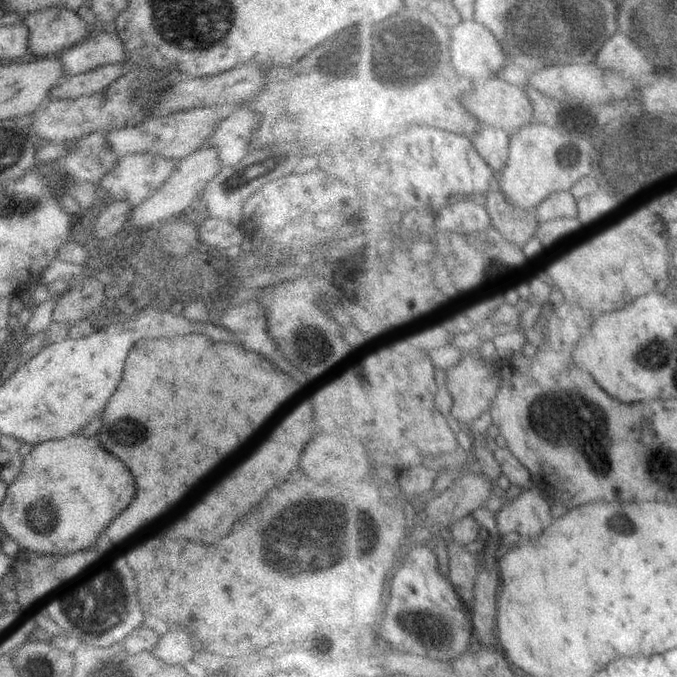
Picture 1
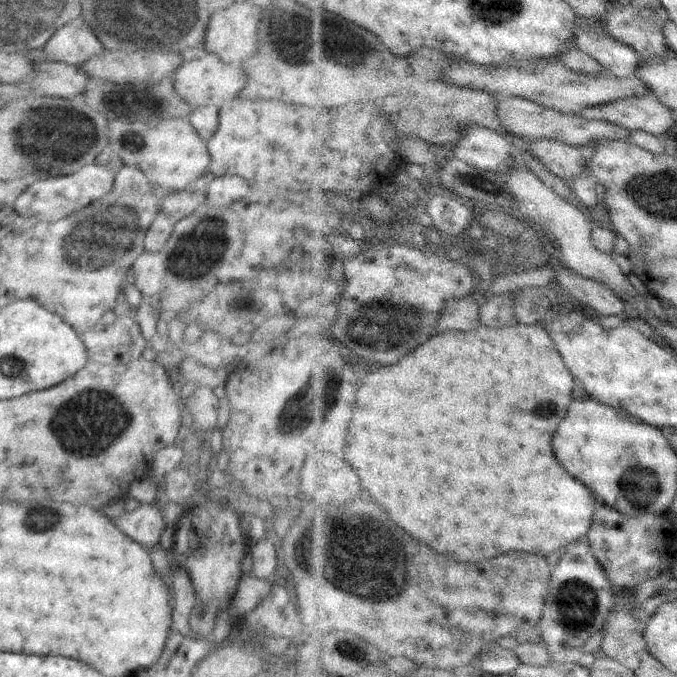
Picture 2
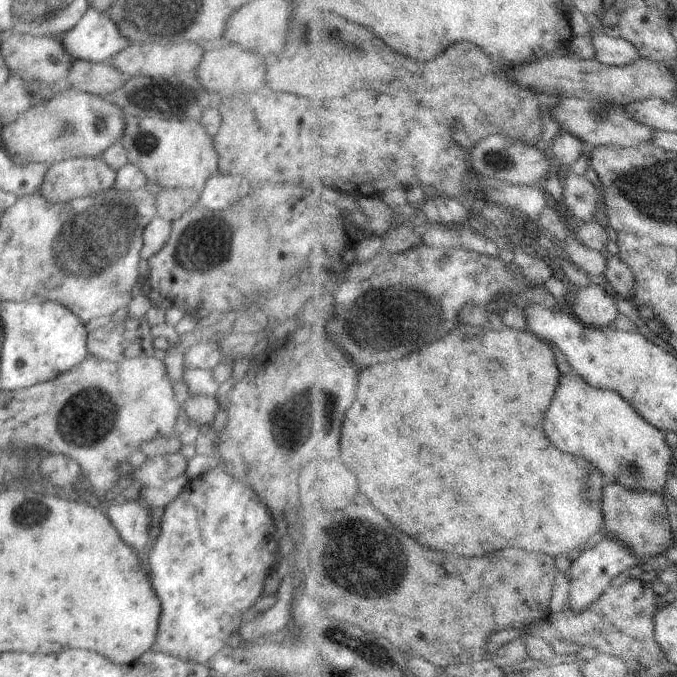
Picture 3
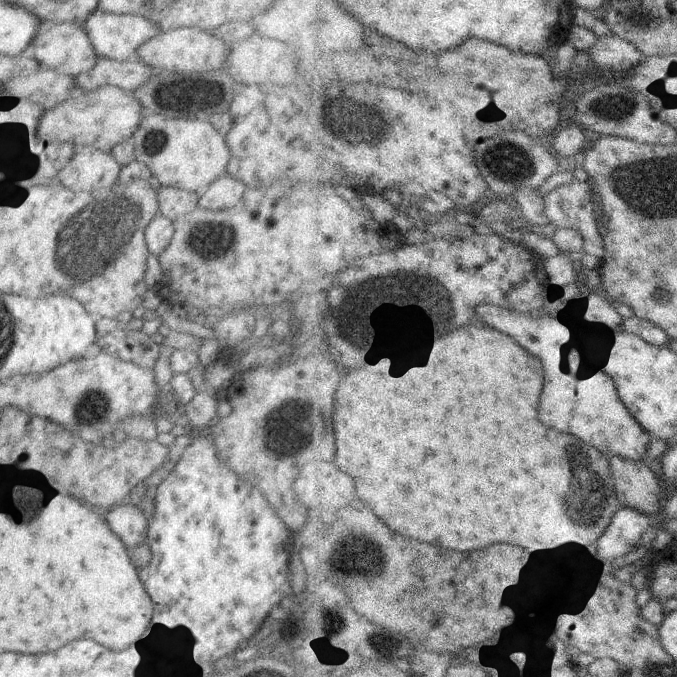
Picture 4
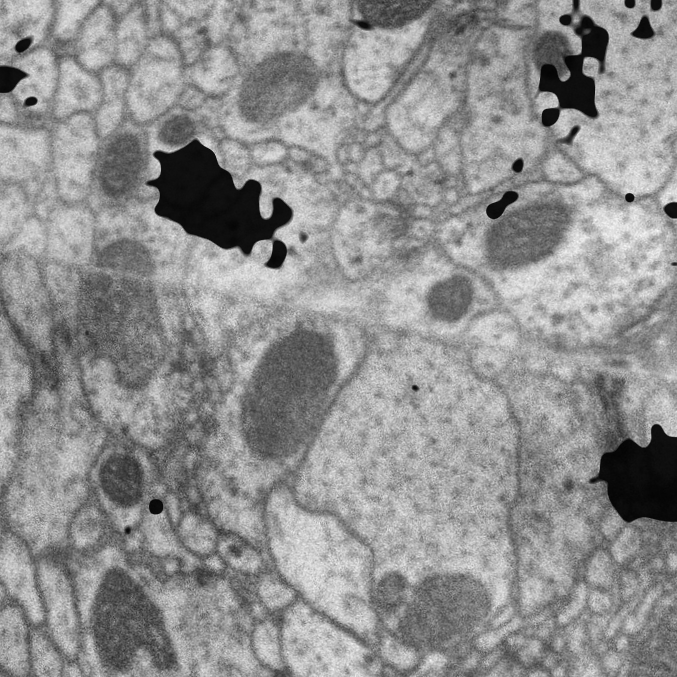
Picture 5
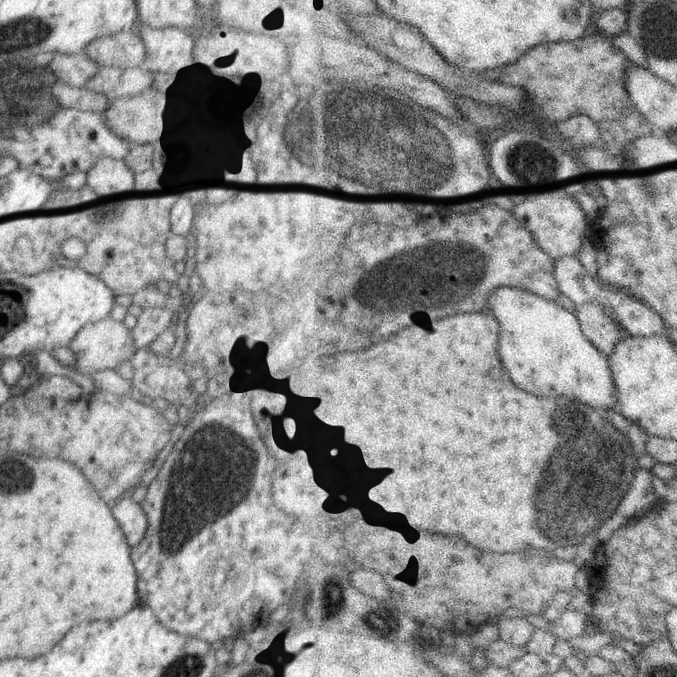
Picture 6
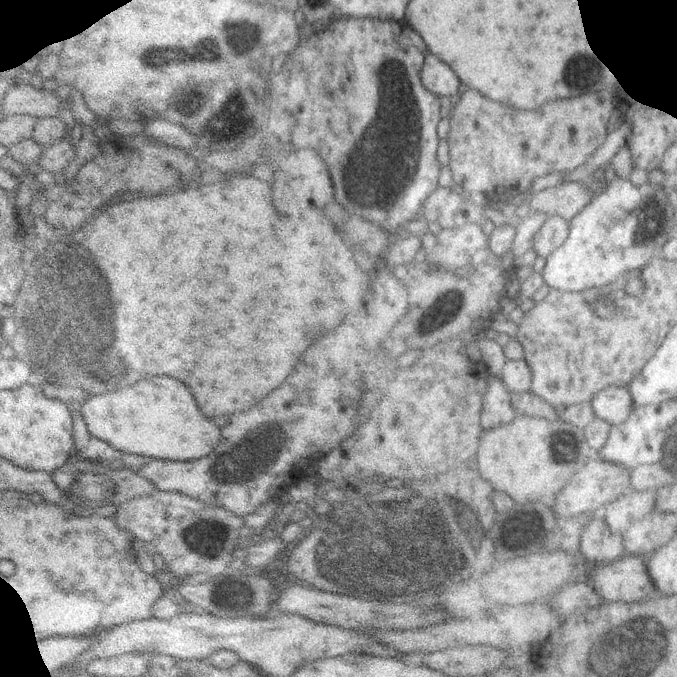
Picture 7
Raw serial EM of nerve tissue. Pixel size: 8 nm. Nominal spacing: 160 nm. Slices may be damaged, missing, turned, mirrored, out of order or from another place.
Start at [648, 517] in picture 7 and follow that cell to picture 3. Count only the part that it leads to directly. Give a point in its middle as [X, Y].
[36, 60]

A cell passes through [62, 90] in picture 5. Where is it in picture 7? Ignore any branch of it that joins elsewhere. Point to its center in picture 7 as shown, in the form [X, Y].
[599, 544]

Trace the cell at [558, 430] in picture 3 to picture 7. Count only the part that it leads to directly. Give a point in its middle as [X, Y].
[154, 417]

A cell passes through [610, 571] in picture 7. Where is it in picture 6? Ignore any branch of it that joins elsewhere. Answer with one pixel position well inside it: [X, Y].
[161, 3]

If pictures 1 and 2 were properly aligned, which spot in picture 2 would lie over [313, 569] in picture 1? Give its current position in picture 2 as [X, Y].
[353, 584]

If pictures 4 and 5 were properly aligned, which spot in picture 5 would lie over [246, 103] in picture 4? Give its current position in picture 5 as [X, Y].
[124, 202]

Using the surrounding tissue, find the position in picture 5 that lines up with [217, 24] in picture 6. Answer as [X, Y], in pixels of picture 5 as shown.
[42, 155]

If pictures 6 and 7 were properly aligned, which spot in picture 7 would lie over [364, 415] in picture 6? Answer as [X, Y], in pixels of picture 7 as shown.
[278, 275]

